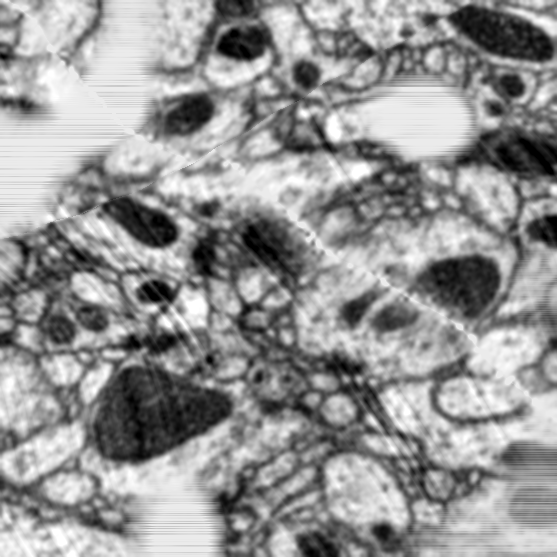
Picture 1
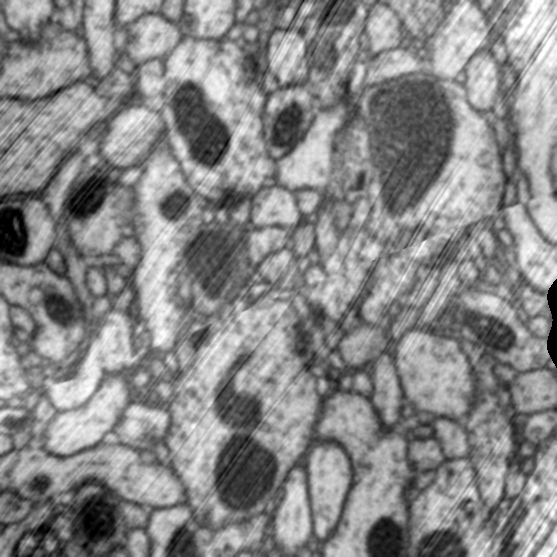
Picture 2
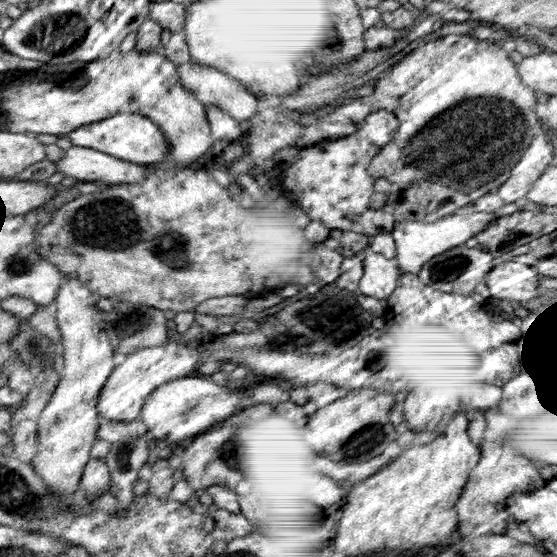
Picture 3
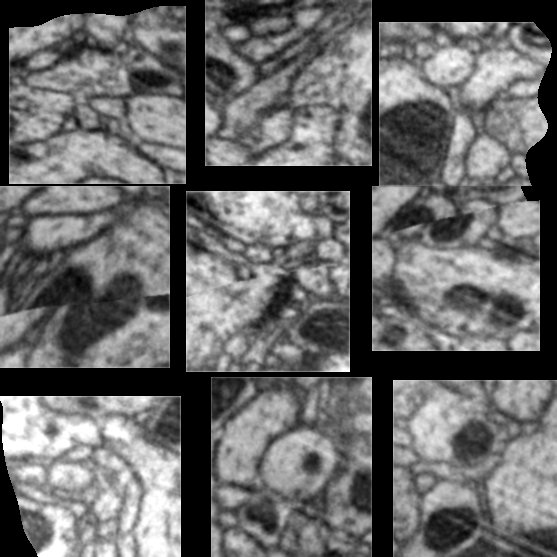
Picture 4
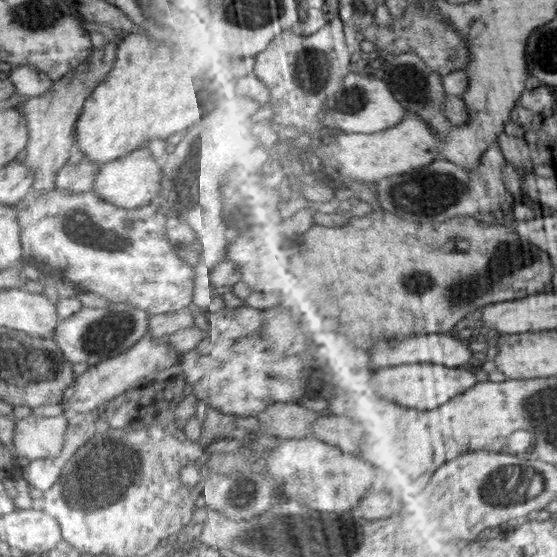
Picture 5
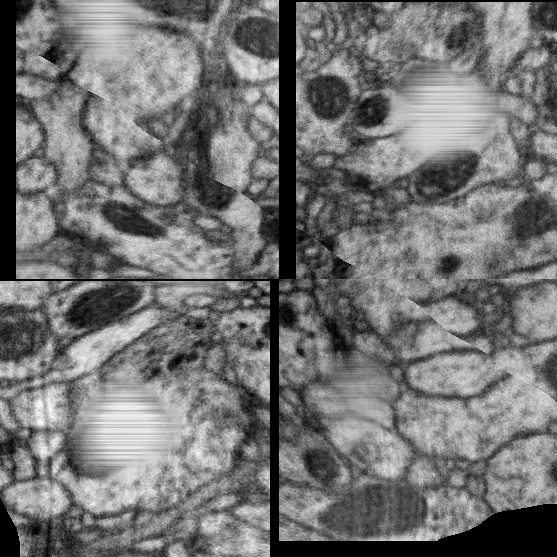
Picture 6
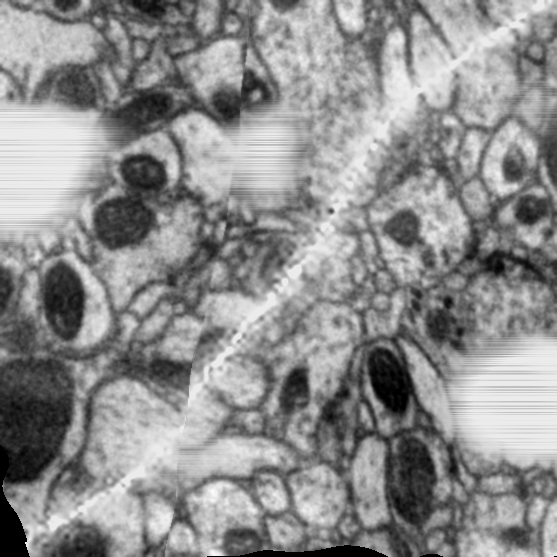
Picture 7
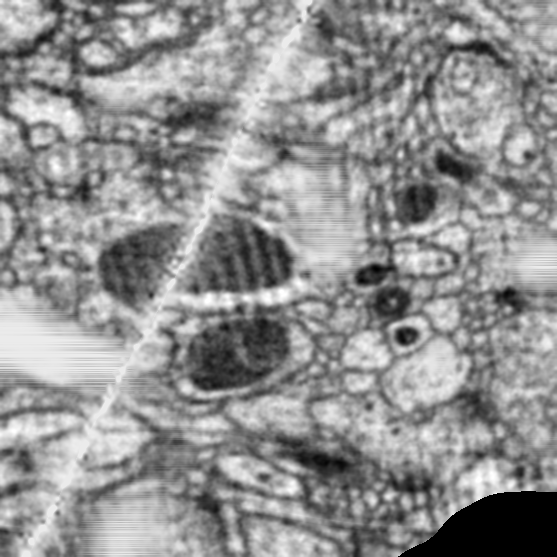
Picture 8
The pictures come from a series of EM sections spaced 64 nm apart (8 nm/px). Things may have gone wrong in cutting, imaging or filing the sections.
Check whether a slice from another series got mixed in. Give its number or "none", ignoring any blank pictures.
8

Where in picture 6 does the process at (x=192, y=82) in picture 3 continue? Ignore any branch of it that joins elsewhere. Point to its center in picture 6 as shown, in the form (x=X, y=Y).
(x=382, y=413)

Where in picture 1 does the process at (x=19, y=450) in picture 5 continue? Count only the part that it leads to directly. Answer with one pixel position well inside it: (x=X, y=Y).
(x=63, y=369)

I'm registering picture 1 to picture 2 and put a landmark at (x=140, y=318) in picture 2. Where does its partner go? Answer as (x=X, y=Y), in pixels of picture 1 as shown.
(x=331, y=153)

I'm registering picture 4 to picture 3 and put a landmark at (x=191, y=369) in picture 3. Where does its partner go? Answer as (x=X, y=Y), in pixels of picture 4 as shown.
(x=291, y=419)

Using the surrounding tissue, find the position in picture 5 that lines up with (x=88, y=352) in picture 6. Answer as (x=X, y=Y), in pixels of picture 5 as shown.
(x=91, y=388)

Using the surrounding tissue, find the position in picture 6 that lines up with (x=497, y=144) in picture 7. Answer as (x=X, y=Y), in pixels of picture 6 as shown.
(x=379, y=435)

